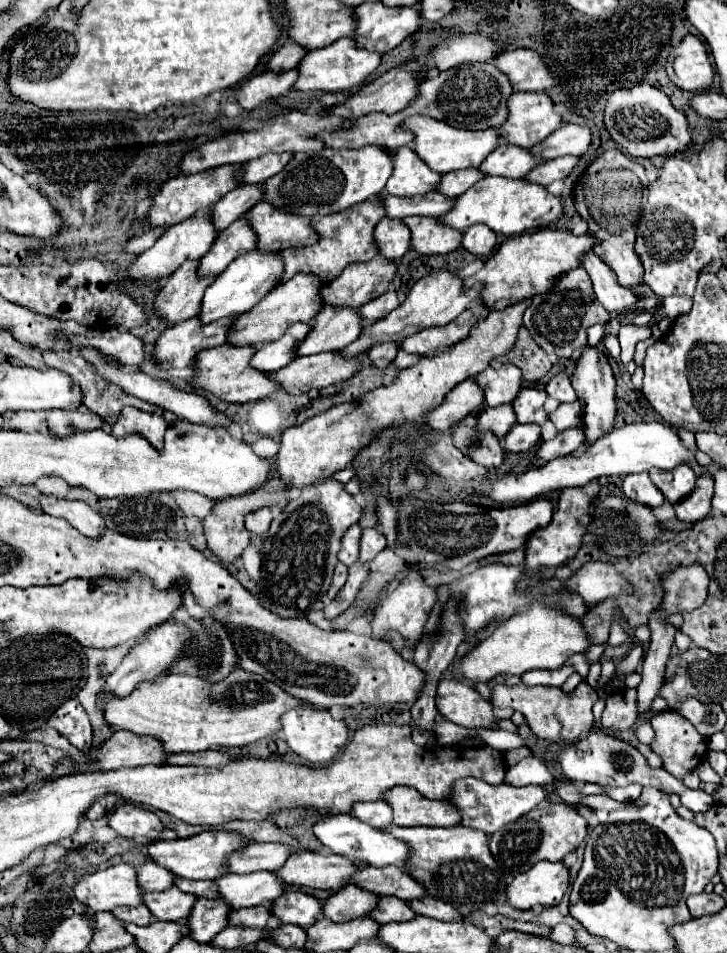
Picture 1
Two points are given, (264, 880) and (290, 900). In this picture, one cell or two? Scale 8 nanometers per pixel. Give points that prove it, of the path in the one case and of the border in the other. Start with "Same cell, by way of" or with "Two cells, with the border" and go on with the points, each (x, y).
Two cells, with the border (270, 908), (272, 902), (275, 899), (277, 899), (279, 895), (282, 895), (284, 893), (284, 890), (287, 888)

